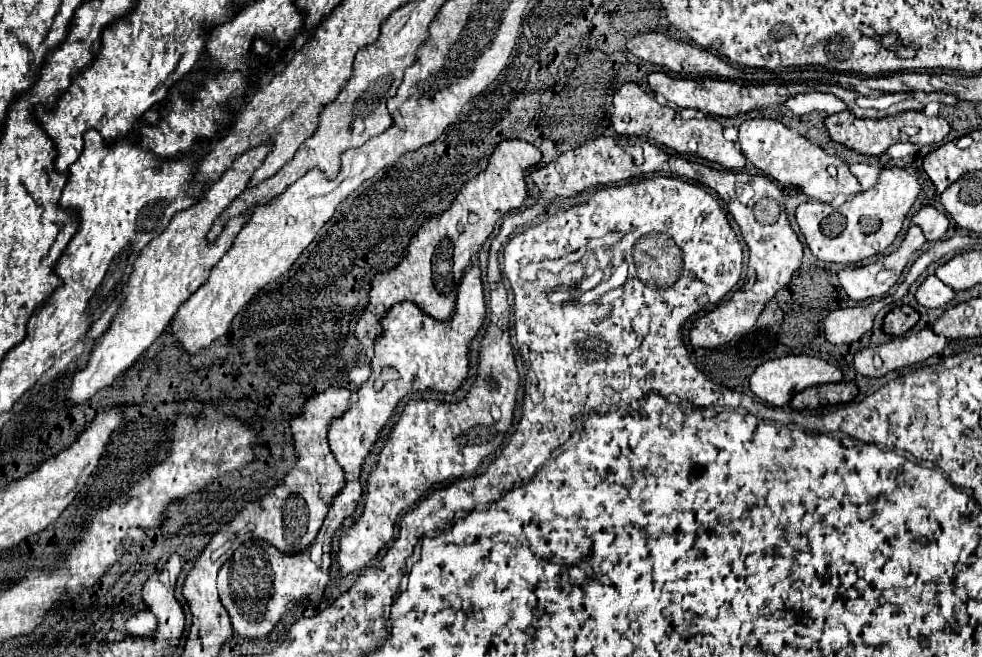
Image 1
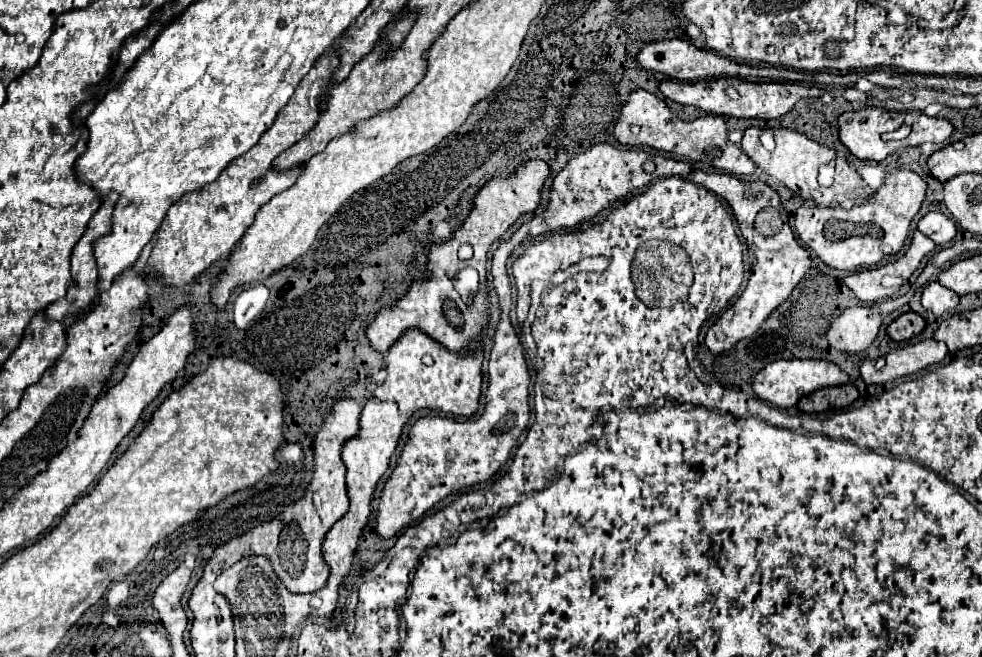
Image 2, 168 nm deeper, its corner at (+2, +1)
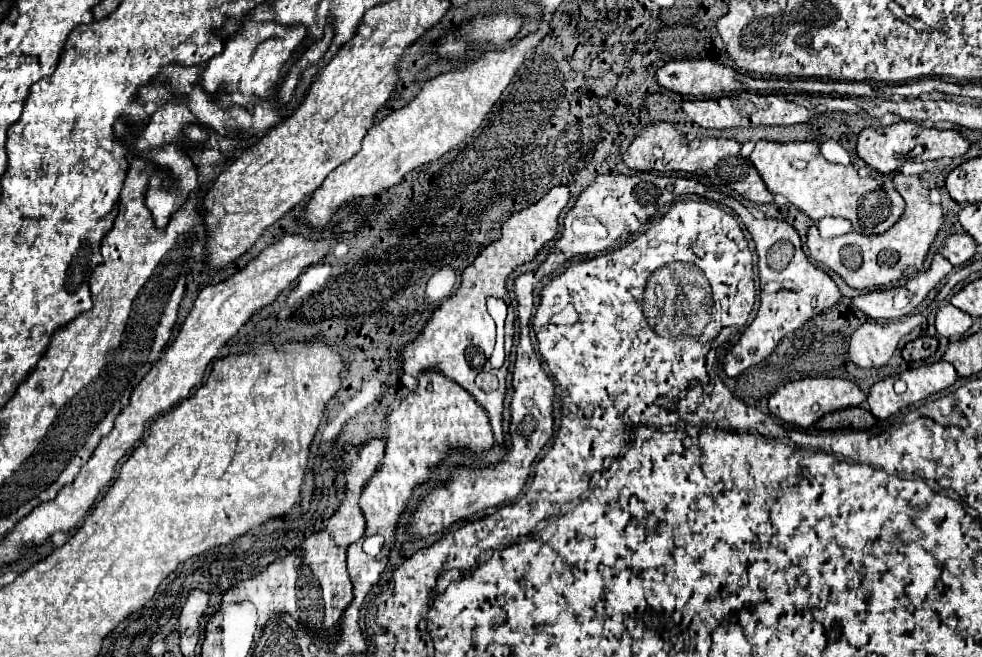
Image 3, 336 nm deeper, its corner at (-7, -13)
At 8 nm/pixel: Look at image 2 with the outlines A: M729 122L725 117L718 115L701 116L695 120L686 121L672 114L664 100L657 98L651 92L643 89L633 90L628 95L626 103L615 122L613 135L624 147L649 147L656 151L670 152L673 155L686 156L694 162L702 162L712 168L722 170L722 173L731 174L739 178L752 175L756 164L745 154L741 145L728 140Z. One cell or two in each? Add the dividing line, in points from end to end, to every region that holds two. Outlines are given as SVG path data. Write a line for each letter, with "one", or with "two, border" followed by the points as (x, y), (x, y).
A: one

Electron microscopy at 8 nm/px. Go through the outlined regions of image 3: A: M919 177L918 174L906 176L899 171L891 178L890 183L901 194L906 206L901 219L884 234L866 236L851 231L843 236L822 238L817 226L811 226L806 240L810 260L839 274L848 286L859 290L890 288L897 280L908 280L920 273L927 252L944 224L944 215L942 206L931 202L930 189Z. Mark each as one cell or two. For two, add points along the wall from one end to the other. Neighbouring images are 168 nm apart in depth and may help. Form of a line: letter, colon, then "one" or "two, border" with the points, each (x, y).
A: one

